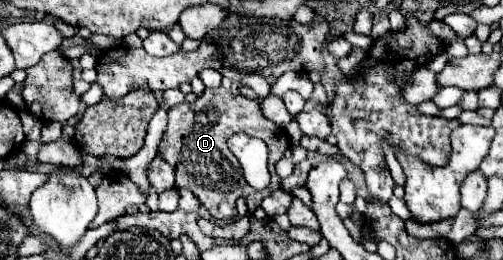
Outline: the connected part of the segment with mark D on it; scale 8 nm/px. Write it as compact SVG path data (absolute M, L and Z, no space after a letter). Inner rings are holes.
M218 87L218 89L206 89L194 103L184 101L168 111L168 127L162 135L158 153L168 165L174 167L178 189L190 189L200 199L200 203L204 203L212 211L216 219L232 219L236 217L236 199L240 195L246 195L248 211L252 213L262 203L264 197L280 189L280 177L274 165L282 159L288 147L290 141L286 131L264 117L258 99L234 95L232 91ZM236 131L246 131L248 135L264 139L264 143L270 149L272 183L264 191L256 191L244 181L240 173L240 163L226 147L226 139Z

